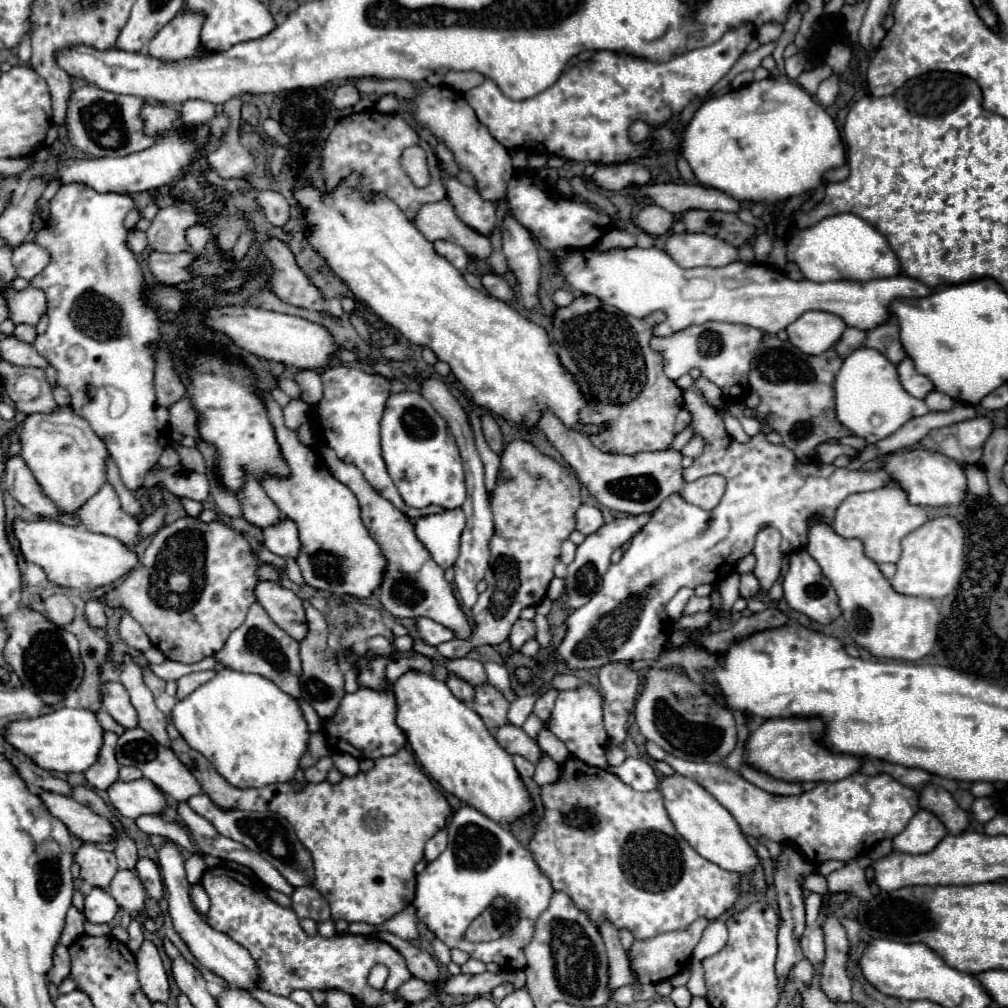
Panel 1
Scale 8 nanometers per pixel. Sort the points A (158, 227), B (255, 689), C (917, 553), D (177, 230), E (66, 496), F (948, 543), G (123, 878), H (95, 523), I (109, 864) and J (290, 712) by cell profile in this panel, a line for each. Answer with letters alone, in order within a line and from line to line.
A D
B J
C F
E
G
H
I

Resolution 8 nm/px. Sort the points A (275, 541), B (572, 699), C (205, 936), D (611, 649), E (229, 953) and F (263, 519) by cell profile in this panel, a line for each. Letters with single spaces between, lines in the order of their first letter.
A
B
C E
D
F

